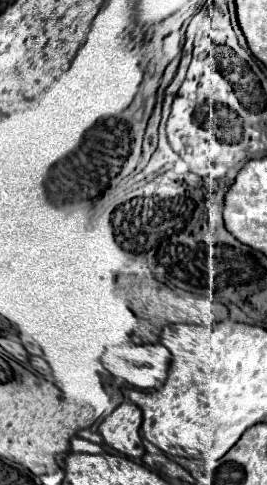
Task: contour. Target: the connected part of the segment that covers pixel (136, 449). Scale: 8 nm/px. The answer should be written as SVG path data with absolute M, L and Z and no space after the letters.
M124 402L102 420L102 424L98 426L98 434L116 452L128 458L140 458L144 454L140 424L142 424L140 408L132 402Z

